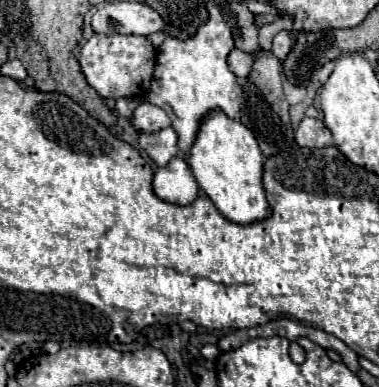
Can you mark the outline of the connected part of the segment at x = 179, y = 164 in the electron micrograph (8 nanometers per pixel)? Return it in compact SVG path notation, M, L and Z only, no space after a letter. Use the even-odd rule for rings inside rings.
M173 157L165 167L157 169L153 179L153 191L163 201L189 205L197 199L199 185L187 161L183 157Z

